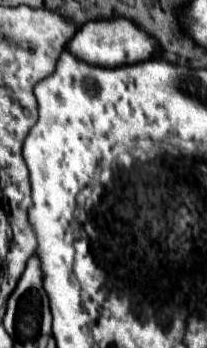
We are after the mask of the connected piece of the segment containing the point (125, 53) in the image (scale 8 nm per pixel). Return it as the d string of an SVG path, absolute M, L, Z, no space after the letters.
M94 20L90 24L84 24L76 32L76 36L68 44L68 50L88 64L116 68L124 64L150 60L156 54L158 44L154 44L154 40L150 40L150 36L142 32L142 28L134 28L130 20Z

